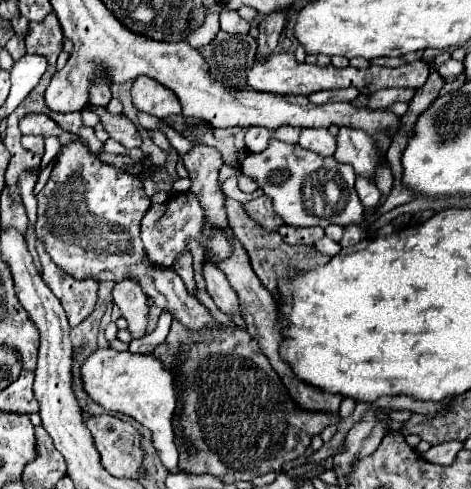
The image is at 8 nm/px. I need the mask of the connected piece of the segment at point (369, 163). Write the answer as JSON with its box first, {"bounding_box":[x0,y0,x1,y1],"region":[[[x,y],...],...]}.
{"bounding_box":[334,127,378,177],"region":[[[340,127],[336,135],[336,153],[334,159],[338,163],[348,163],[354,167],[360,177],[374,177],[374,169],[378,163],[376,143],[362,129]]]}

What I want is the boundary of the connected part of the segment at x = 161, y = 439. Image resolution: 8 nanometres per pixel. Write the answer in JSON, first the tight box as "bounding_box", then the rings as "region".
{"bounding_box":[82,347,179,469],"region":[[[112,347],[94,351],[82,365],[82,381],[88,395],[108,411],[130,415],[152,431],[154,447],[158,449],[162,463],[172,469],[178,467],[179,454],[174,445],[172,415],[176,409],[174,373],[152,353],[116,351]]]}

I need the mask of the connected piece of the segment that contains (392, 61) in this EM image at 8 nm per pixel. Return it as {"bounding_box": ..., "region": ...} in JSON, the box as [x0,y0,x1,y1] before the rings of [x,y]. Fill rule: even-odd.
{"bounding_box":[370,53,420,67],"region":[[[412,53],[412,55],[402,55],[402,57],[378,57],[378,59],[372,59],[370,63],[372,65],[382,65],[382,67],[400,67],[412,59],[420,59],[420,53]]]}

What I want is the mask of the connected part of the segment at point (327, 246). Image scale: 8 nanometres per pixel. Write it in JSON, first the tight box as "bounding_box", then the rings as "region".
{"bounding_box":[316,237,340,257],"region":[[[324,237],[324,239],[320,239],[318,243],[316,243],[316,249],[322,253],[322,255],[328,255],[328,257],[334,257],[338,251],[340,251],[340,245],[336,243],[336,241],[332,241],[332,239],[328,239],[328,237]]]}

